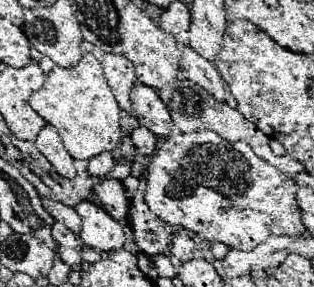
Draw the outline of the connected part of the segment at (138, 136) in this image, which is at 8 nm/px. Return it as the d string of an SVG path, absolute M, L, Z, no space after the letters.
M139 125L131 131L131 139L133 139L133 147L135 147L135 151L139 155L151 155L155 151L155 147L157 147L155 135L149 129L139 127Z

